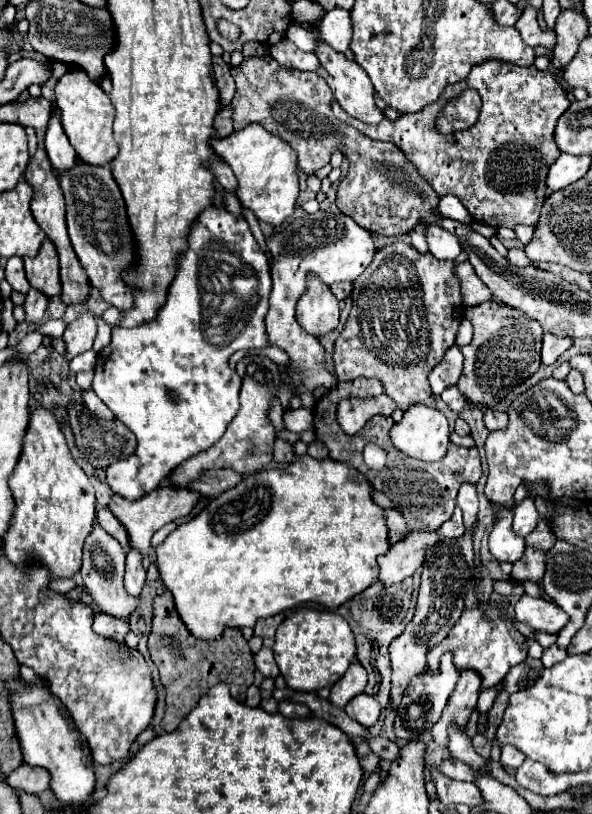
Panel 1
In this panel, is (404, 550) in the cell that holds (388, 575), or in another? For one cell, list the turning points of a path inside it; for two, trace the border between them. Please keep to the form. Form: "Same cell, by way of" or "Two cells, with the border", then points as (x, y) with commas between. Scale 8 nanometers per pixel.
Same cell, by way of (393, 563)

